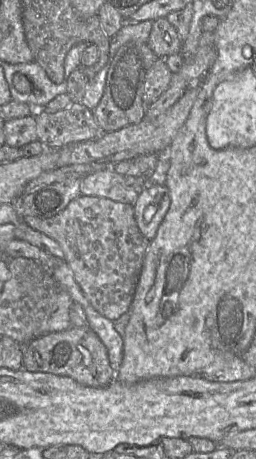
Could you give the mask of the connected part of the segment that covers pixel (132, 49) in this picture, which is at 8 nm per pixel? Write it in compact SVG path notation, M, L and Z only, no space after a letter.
M130 41L116 51L110 60L103 96L93 110L93 116L101 132L114 132L137 124L145 118L146 106L142 100L145 76L157 59L158 56L147 43Z

